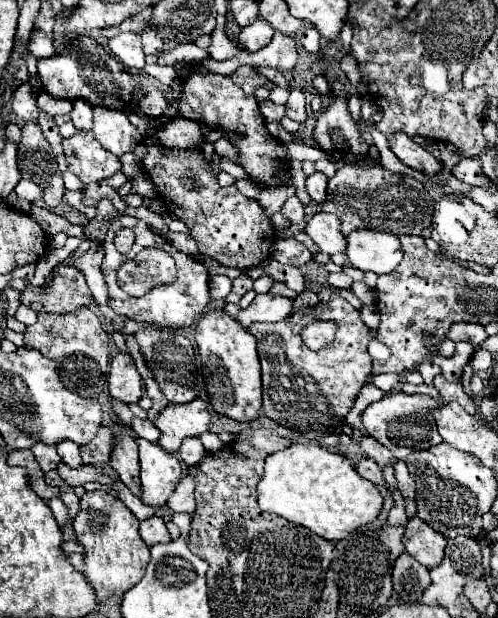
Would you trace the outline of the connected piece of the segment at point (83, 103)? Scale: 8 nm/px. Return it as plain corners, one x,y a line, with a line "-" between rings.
74,100
74,108
70,112
70,120
74,122
76,130
90,130
92,128
92,106
88,100

